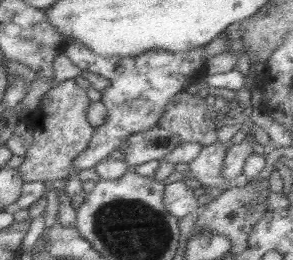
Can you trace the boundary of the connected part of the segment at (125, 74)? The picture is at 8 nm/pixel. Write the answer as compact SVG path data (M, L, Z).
M82 43L68 44L64 53L84 71L97 73L108 79L110 85L101 91L101 100L106 104L106 123L96 128L91 146L82 152L74 162L74 170L92 169L106 159L110 151L114 151L129 139L130 135L145 132L157 127L158 120L165 115L173 95L183 90L186 79L199 77L205 62L201 55L204 45L170 53L164 49L152 49L138 53L134 57L118 57L94 53L94 49Z

